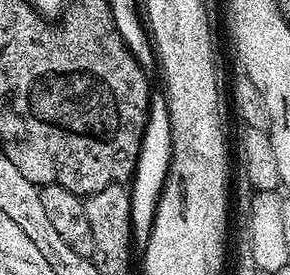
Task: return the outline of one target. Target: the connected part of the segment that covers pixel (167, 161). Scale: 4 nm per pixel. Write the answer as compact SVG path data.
M155 89L151 92L150 109L147 115L146 131L143 134L138 165L132 176L129 190L131 192L130 217L132 240L138 248L147 246L155 222L156 205L167 179L168 167L171 164L172 133L169 125L168 101L164 90Z

